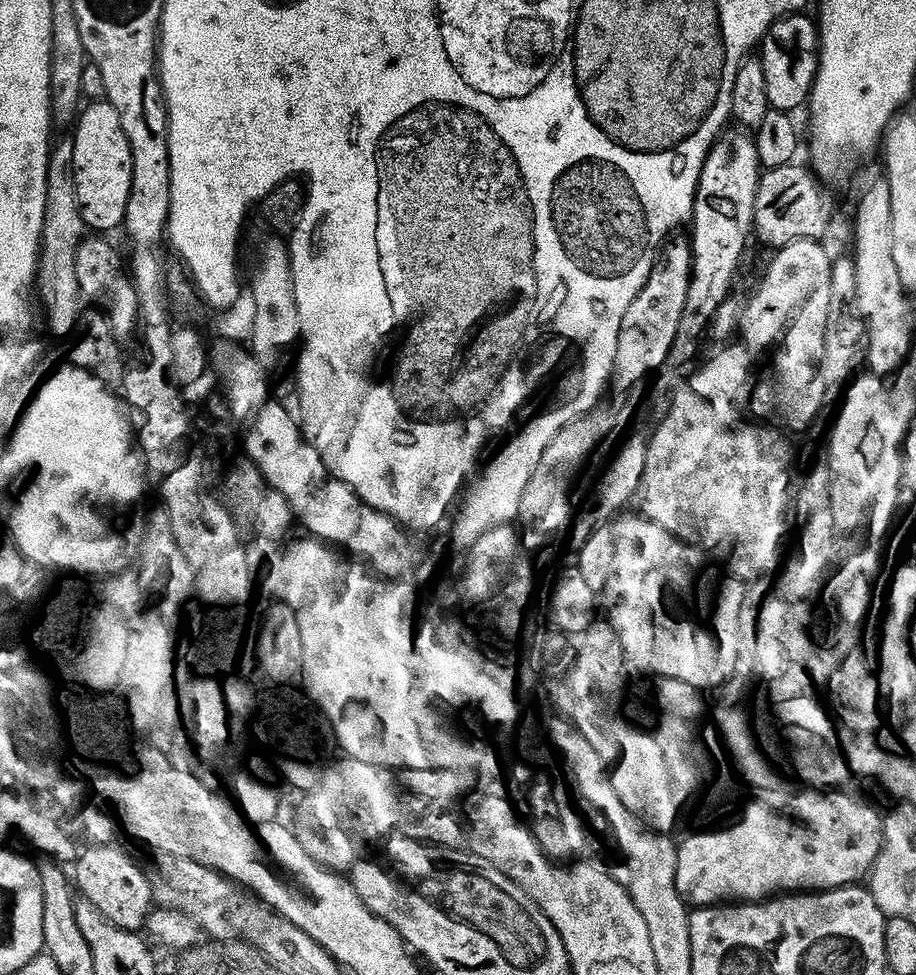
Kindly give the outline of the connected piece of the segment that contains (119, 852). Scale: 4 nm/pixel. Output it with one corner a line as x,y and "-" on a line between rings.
119,843
85,847
85,852
83,849
70,865
70,880
78,893
79,899
92,906
98,914
102,914
102,918
106,918
111,924
127,932
140,932
147,925
148,913
153,911
154,908
152,888
148,885
145,871
141,871
120,847

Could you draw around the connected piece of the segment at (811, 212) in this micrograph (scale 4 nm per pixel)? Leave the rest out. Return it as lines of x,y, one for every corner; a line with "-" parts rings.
791,162
786,165
778,166
777,168
770,168
760,173
760,181
756,183
756,193
754,194
754,212
752,214
752,232
754,233
755,239
756,236
764,244
769,244
769,249
775,250
786,246
790,242
795,240
820,240
824,238
824,235
828,232
828,223
832,220
832,208
828,205
828,196
823,192
820,187
822,187
821,181
817,179
815,175
807,167
804,168
802,165
798,164
799,162

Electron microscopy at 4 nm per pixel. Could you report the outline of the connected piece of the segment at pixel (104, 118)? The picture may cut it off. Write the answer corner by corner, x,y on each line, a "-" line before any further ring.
107,98
85,103
74,121
75,128
76,133
71,133
70,139
78,206
85,225
93,233
108,234
111,228
123,225
126,202
132,193
130,142
126,130
122,130
118,110
114,110

